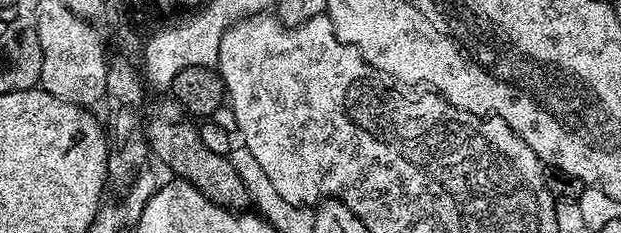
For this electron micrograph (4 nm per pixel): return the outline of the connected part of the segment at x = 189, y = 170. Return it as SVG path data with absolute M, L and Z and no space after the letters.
M156 118L147 123L148 143L154 158L164 166L173 170L177 179L189 182L194 188L202 192L202 196L209 198L220 206L226 206L229 210L237 212L249 205L250 197L246 184L238 176L231 157L210 152L206 144L202 144L202 136L199 129L191 121L171 122L168 118Z

